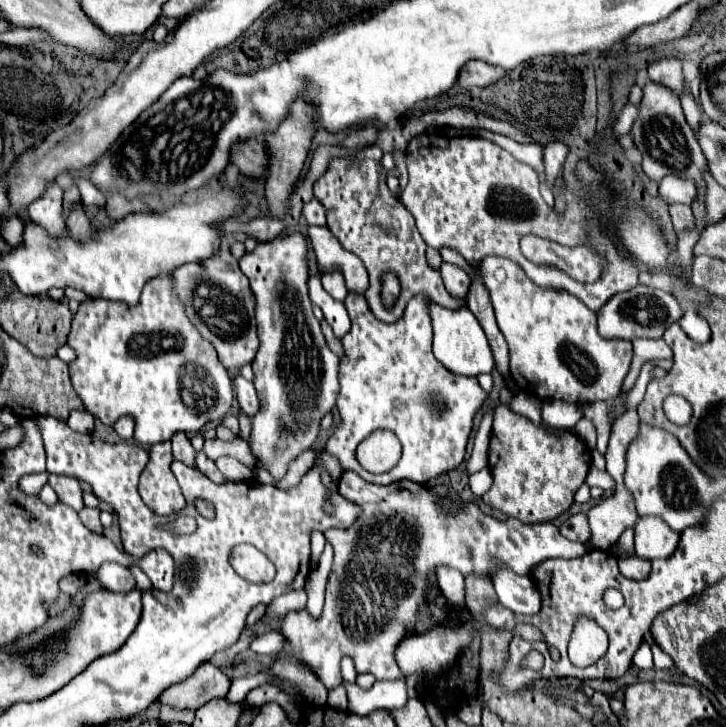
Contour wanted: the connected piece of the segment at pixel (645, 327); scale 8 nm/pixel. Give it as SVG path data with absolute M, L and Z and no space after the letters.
M636 285L630 291L610 297L608 303L598 311L598 333L606 339L660 339L666 327L670 327L670 323L676 323L682 315L684 311L672 293L660 291L656 287Z

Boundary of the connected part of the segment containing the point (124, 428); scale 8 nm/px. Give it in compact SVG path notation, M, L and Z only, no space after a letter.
M120 417L120 419L114 423L114 431L116 431L124 441L130 441L130 439L132 439L132 433L134 433L134 419L132 419L132 417Z

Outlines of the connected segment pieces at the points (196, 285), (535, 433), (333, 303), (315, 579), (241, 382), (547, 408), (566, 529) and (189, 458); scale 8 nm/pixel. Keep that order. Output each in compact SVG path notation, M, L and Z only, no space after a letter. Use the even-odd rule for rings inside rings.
M222 237L222 251L206 263L186 263L176 267L170 277L174 279L174 291L186 307L186 315L200 335L206 337L230 373L238 373L246 363L252 363L258 349L256 319L254 319L254 297L248 287L248 279L238 267L238 259L230 253L230 237ZM200 283L206 283L208 295L200 295Z
M500 405L498 413L494 413L494 439L488 451L494 483L482 499L522 523L552 521L574 503L574 493L586 479L586 465L590 469L590 459L590 449L586 449L584 441L576 435L556 437L514 413L510 407Z
M314 273L308 281L308 289L310 289L310 299L314 305L318 305L324 313L324 319L330 323L332 331L336 337L342 337L348 329L350 329L350 317L346 313L344 303L336 301L324 287L322 287L322 273Z
M326 541L325 549L320 557L318 567L311 571L305 584L308 595L306 609L313 618L318 618L323 610L328 577L332 568L333 548Z
M240 375L234 377L234 383L236 383L236 399L238 399L240 409L242 409L248 417L256 415L260 403L258 403L258 393L256 393L256 389L254 389L254 383L246 381L246 379L240 377Z
M546 399L542 417L552 427L574 427L584 415L584 407L576 403L562 403L562 399Z
M576 513L572 517L568 517L562 525L560 525L560 533L566 539L576 539L580 543L586 543L590 539L590 529L588 529L588 521L584 513Z
M178 433L172 437L172 455L176 461L186 463L188 467L194 467L194 447L190 445L190 439L186 433Z

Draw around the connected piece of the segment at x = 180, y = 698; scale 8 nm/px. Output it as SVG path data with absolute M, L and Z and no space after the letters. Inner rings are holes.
M206 661L188 679L176 683L174 687L168 687L160 695L160 701L180 709L182 707L198 709L200 705L208 703L214 697L224 697L230 685L232 685L230 677L224 675L216 665Z

